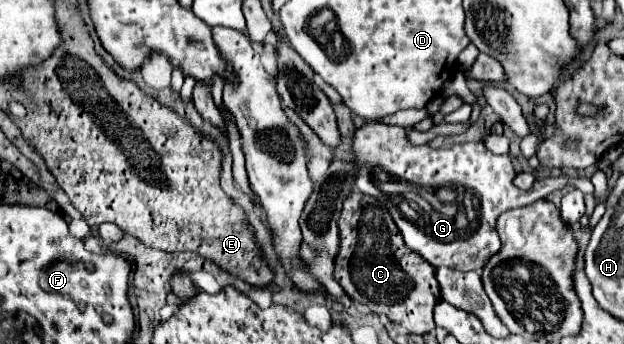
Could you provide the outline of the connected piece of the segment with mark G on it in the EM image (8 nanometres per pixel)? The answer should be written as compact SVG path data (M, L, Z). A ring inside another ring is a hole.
M370 121L356 131L352 151L360 165L356 187L388 207L408 249L434 267L444 265L458 271L478 271L502 247L496 233L500 213L530 205L568 185L580 189L584 195L594 193L590 179L566 175L538 179L530 191L522 191L514 185L516 171L510 157L494 155L484 143L460 143L450 149L414 147L402 127L380 121Z

